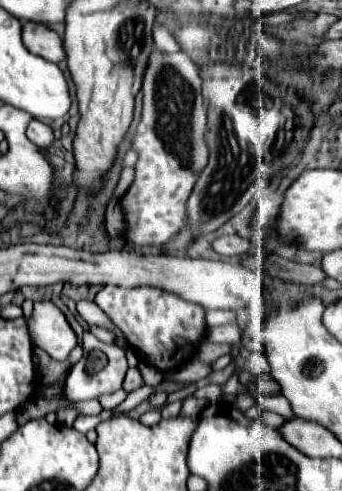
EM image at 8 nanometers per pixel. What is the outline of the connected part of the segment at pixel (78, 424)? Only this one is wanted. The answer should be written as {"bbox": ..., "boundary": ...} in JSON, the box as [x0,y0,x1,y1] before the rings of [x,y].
{"bbox":[74,415,104,433],"boundary":[[[78,415],[76,421],[74,421],[74,429],[80,431],[80,433],[88,433],[90,429],[94,429],[104,417],[98,415],[98,417],[90,417],[90,415]]]}

